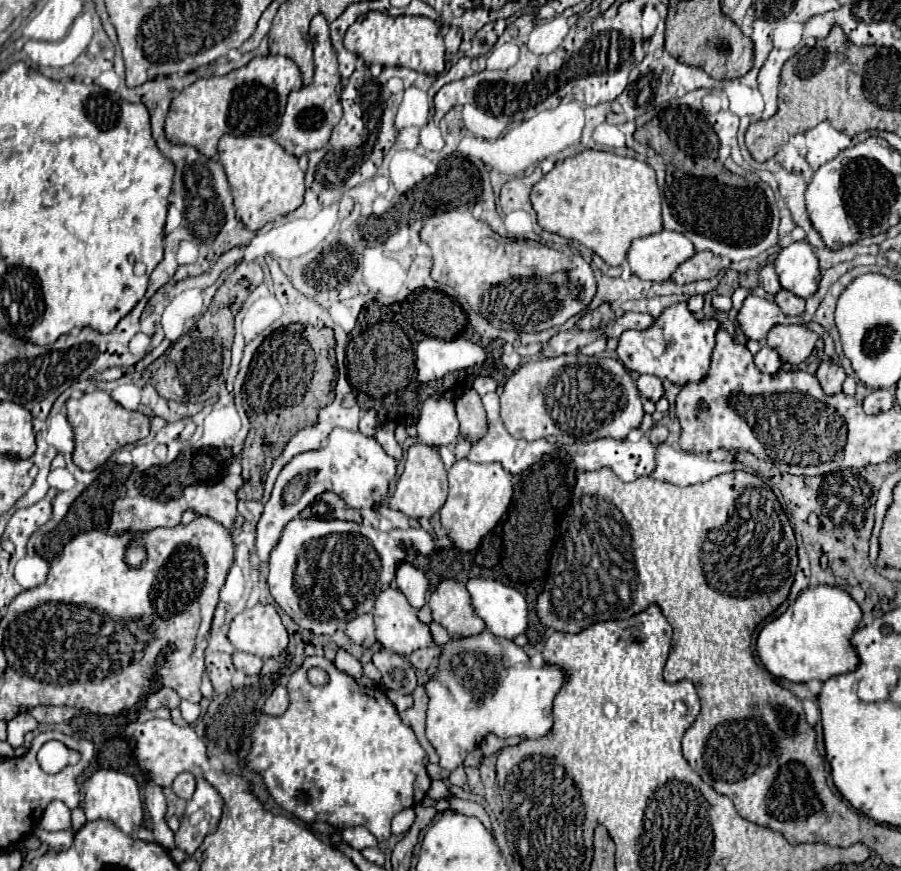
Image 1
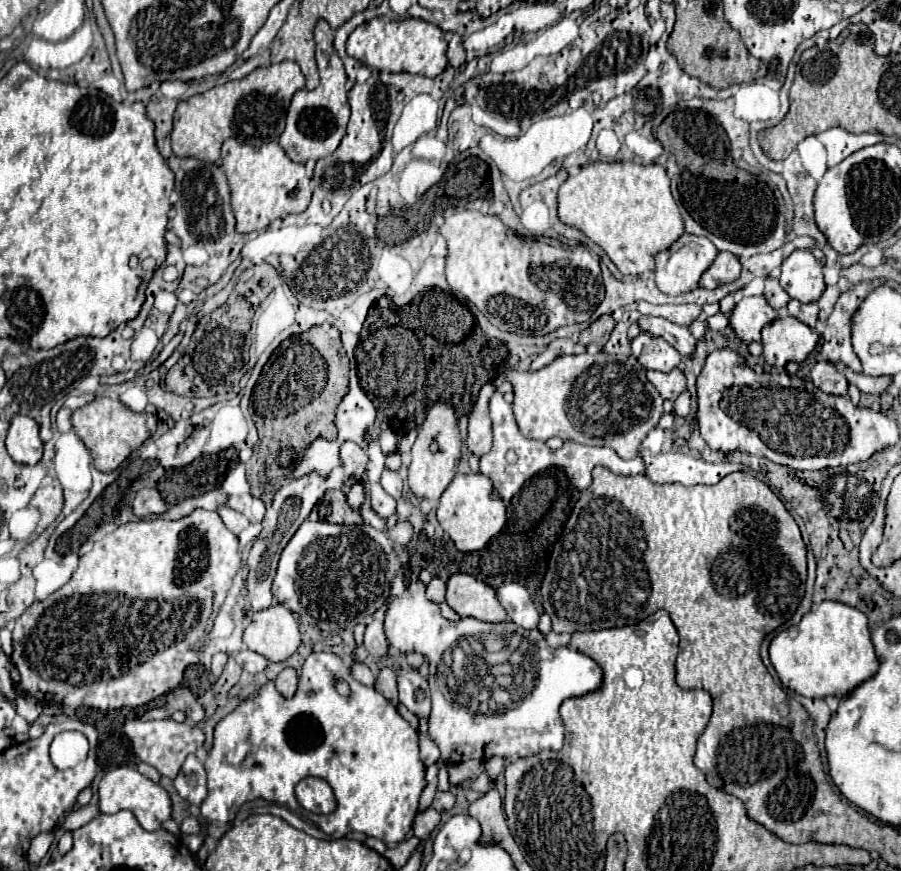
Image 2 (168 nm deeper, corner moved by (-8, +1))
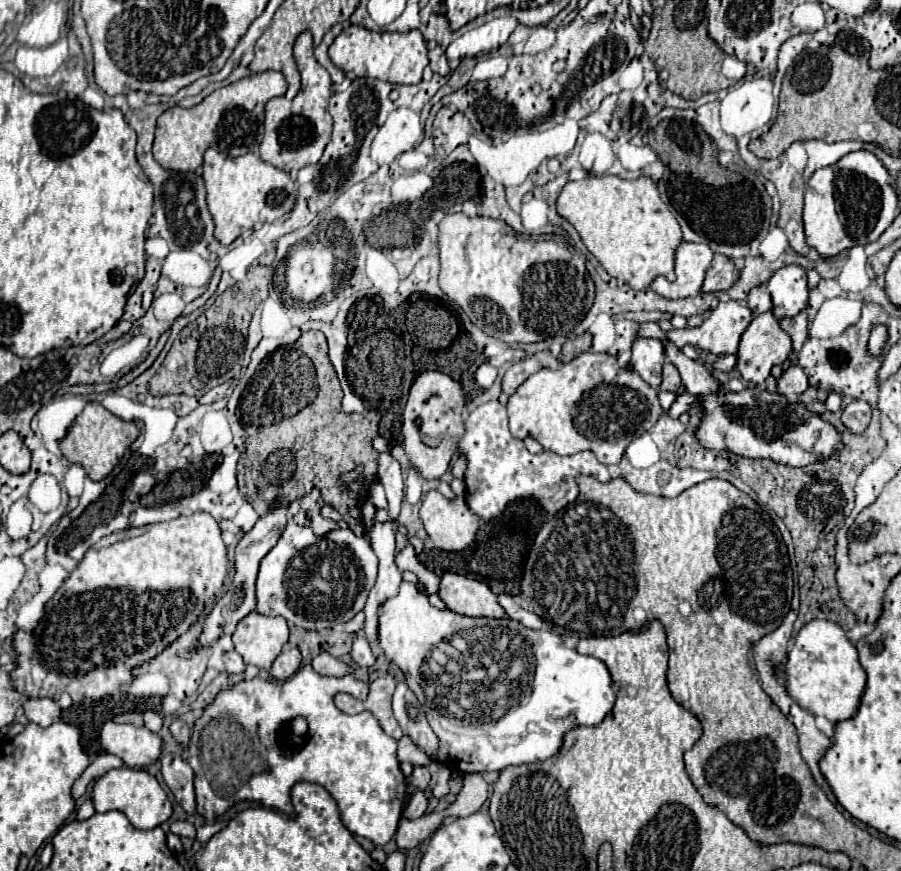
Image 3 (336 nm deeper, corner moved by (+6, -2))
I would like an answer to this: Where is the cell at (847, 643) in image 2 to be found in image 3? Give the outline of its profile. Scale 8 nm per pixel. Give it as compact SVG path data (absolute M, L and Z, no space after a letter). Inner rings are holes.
M813 620L801 628L795 638L793 650L785 660L787 692L805 710L815 716L825 716L833 724L855 716L867 674L857 660L855 646L847 640L841 626L829 620Z

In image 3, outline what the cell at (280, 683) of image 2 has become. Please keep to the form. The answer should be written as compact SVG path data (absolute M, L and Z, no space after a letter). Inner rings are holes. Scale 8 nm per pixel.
M285 648L273 662L269 674L275 680L287 680L291 674L295 674L301 666L301 652L299 648Z

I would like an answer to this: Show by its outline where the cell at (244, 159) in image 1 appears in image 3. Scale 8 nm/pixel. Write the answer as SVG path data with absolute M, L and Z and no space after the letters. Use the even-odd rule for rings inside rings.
M209 148L203 162L203 180L207 188L207 208L215 222L215 238L225 246L243 232L253 230L257 222L273 222L289 214L297 200L297 184L291 176L269 166L257 154L231 158Z

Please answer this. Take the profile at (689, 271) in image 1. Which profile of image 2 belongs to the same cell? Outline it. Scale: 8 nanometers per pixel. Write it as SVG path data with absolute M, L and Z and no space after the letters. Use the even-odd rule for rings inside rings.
M717 253L713 265L701 275L699 285L705 289L715 289L723 283L731 283L739 277L741 263L733 253Z

